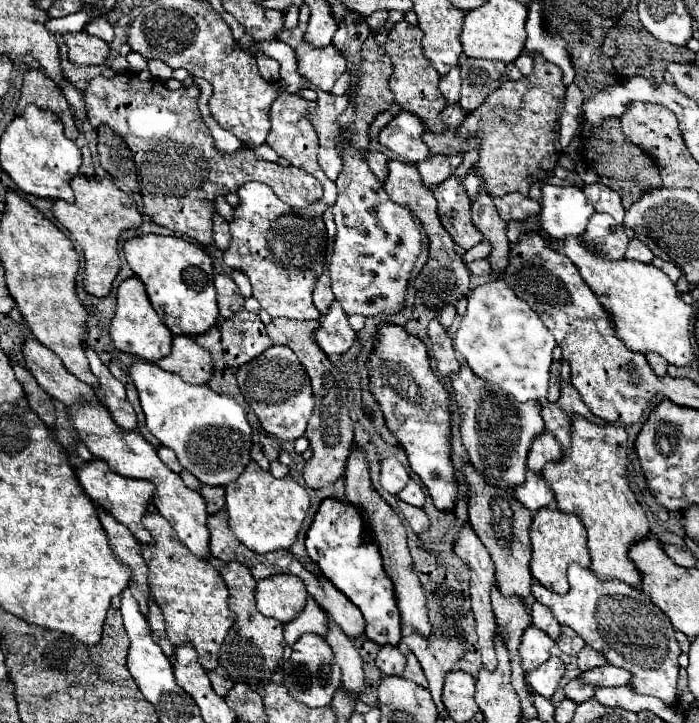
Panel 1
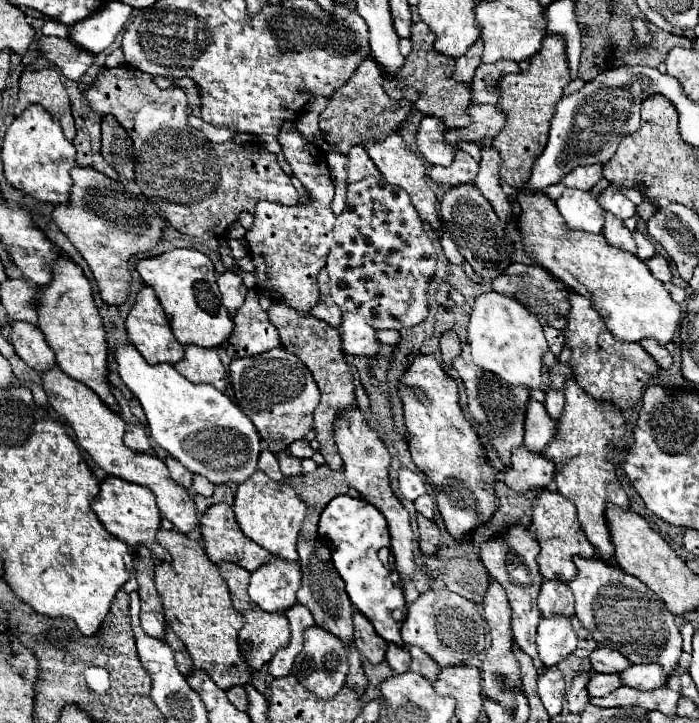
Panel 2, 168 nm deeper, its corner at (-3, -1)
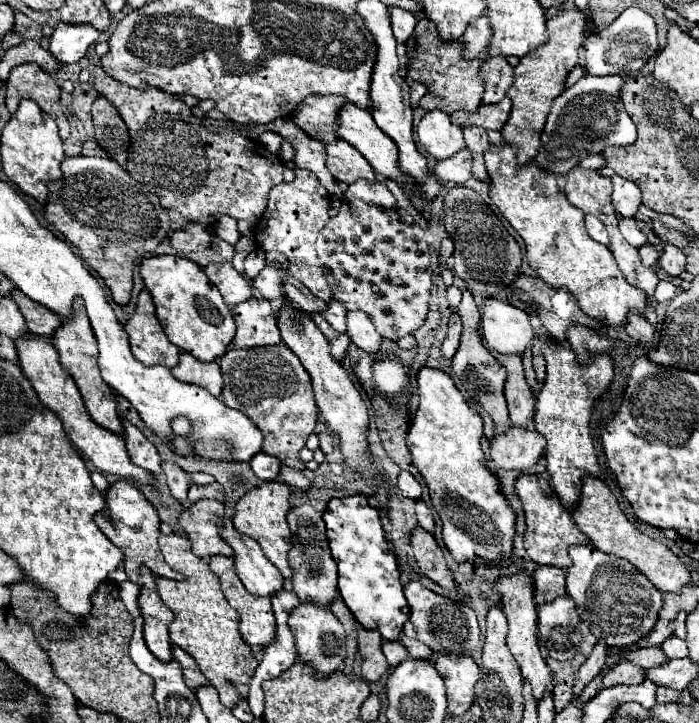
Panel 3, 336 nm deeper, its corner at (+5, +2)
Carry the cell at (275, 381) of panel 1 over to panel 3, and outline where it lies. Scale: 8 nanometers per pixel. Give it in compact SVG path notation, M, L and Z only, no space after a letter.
M280 342L250 350L232 348L218 360L218 364L224 378L224 404L242 410L242 414L246 414L262 430L262 452L280 458L280 462L290 468L306 470L298 458L298 452L304 448L306 438L312 434L318 422L318 408L314 402L310 376L300 364L298 356L284 342Z

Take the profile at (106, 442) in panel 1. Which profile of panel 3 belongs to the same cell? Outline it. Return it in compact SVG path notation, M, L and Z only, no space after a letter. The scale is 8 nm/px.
M24 336L18 338L16 342L16 350L18 350L18 358L20 358L20 368L26 374L26 378L30 380L32 388L38 394L38 400L48 406L52 412L56 412L56 416L62 420L64 430L68 434L68 438L72 440L72 444L92 460L92 464L108 474L116 474L122 478L132 478L144 486L152 486L156 488L156 478L154 474L150 474L148 470L142 470L140 466L134 466L128 458L126 446L124 446L124 438L120 434L114 434L102 426L98 426L90 414L86 412L84 400L80 396L80 390L76 388L76 382L72 380L72 376L60 366L58 362L58 352L56 348L50 344L50 340L44 338L36 338L36 336Z

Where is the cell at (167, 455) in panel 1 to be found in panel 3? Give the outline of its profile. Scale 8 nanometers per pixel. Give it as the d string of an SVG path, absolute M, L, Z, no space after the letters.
M162 462L162 470L166 474L166 484L172 492L172 496L178 500L178 502L186 502L186 494L188 494L188 488L190 488L190 480L188 480L188 474L174 462Z

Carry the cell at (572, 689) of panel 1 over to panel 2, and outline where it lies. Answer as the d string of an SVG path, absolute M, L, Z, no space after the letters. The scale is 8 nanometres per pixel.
M594 673L592 679L590 679L590 685L588 685L588 693L590 693L590 697L604 697L604 695L616 691L622 685L624 683L622 683L618 673L612 673L612 675Z

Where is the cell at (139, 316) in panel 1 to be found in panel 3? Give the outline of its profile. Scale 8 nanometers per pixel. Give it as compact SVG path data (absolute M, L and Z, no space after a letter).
M142 290L138 296L136 312L126 322L126 332L130 336L132 354L142 364L162 364L168 368L174 368L178 364L180 348L174 346L162 332L162 326L156 318L156 310L152 304L152 296L146 290Z

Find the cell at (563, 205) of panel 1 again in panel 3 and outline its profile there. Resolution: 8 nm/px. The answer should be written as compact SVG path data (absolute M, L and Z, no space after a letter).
M586 214L586 216L584 216L584 222L586 222L586 228L588 228L590 238L594 238L596 242L602 242L602 244L606 244L606 246L608 246L610 238L608 238L608 232L606 232L606 228L602 226L602 222L600 222L598 218L590 216L590 214Z

